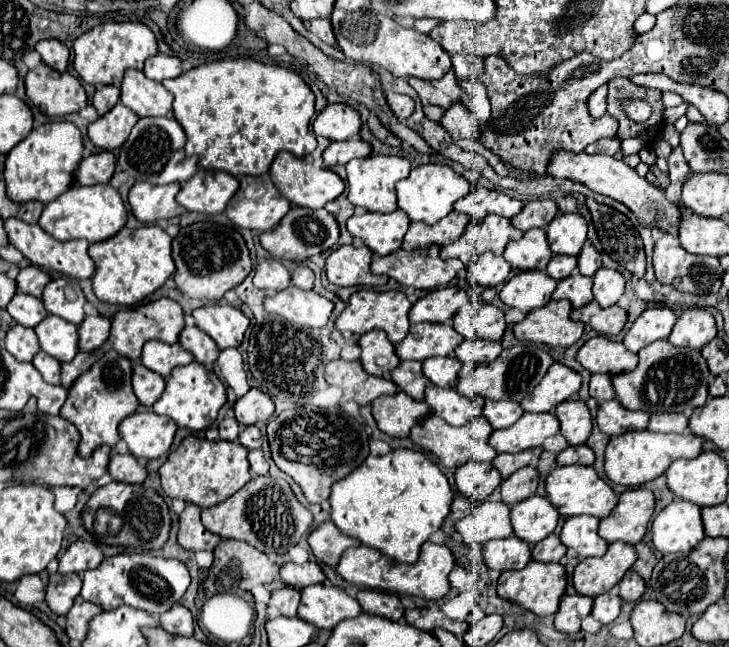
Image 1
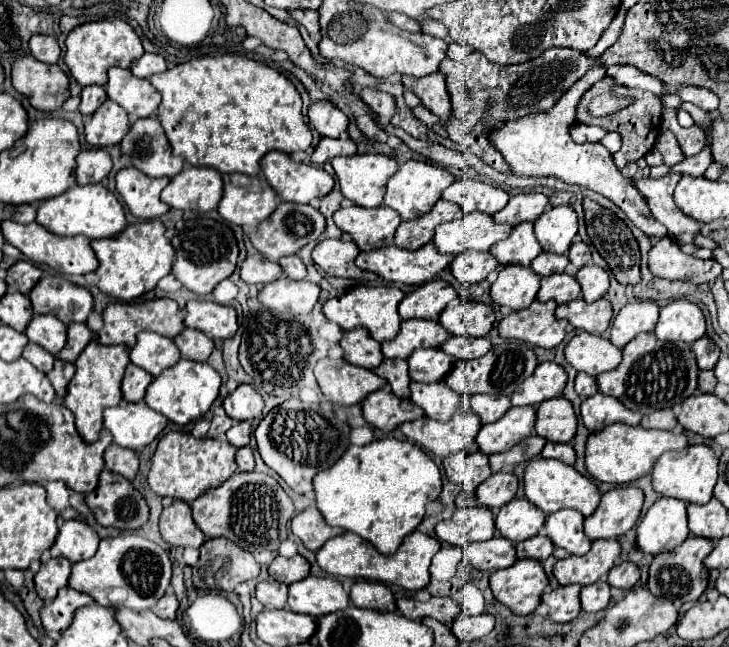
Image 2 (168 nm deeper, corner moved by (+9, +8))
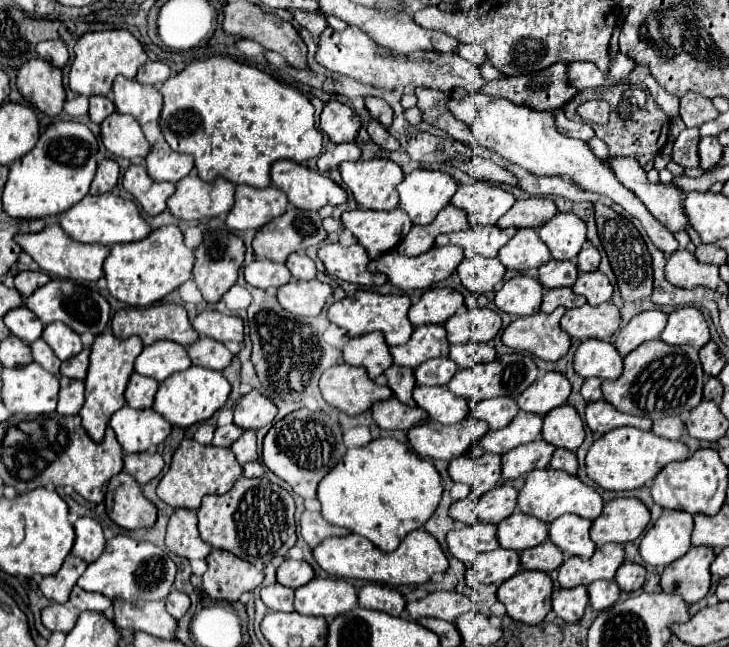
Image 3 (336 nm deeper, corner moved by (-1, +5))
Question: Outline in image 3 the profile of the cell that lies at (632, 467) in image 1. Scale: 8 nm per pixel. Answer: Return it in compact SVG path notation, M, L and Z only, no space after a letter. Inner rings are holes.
M618 427L594 441L586 455L588 477L608 491L632 491L650 483L658 471L670 461L682 461L688 457L688 447L680 441L668 441L652 431L636 427Z

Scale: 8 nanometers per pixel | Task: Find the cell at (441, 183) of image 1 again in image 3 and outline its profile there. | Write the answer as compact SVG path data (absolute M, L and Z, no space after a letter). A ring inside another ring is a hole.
M416 169L398 185L400 209L408 213L414 225L428 225L450 203L456 189L458 183L442 171Z

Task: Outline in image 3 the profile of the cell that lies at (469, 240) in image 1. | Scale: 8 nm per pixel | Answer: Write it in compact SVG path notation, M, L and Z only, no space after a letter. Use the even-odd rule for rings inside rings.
M474 225L456 233L442 233L436 237L436 245L458 245L464 249L464 257L484 255L496 257L500 247L504 247L516 229L500 229L496 225Z

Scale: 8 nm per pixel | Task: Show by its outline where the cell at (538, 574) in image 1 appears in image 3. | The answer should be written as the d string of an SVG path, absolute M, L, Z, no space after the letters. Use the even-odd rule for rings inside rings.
M520 571L498 587L498 601L506 607L506 613L512 619L522 621L526 625L538 625L550 613L550 593L552 579L544 571Z

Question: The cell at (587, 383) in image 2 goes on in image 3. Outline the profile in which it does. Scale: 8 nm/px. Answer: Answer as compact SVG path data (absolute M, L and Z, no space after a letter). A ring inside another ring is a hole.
M592 377L592 379L586 379L584 385L582 385L582 397L590 403L590 401L598 401L602 399L602 389L600 389L600 379L598 377Z

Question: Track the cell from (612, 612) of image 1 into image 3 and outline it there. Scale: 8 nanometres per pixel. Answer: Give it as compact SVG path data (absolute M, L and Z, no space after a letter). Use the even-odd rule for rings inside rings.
M596 581L588 585L588 597L596 611L604 611L618 601L620 587L614 581Z

